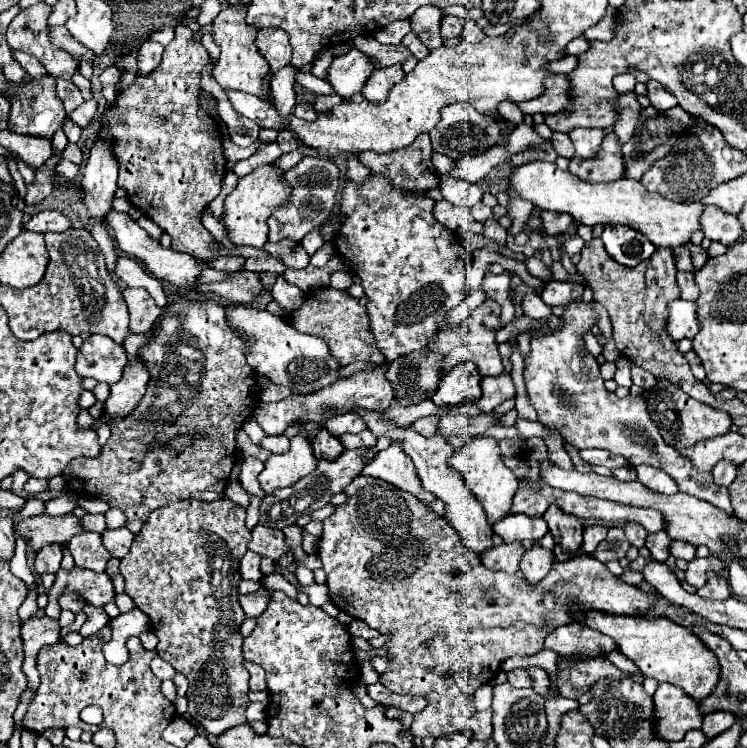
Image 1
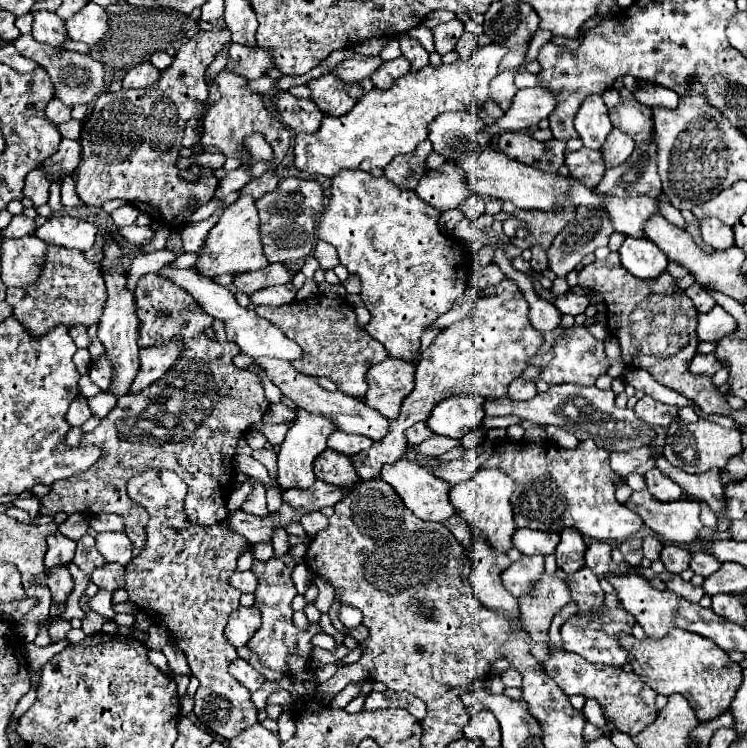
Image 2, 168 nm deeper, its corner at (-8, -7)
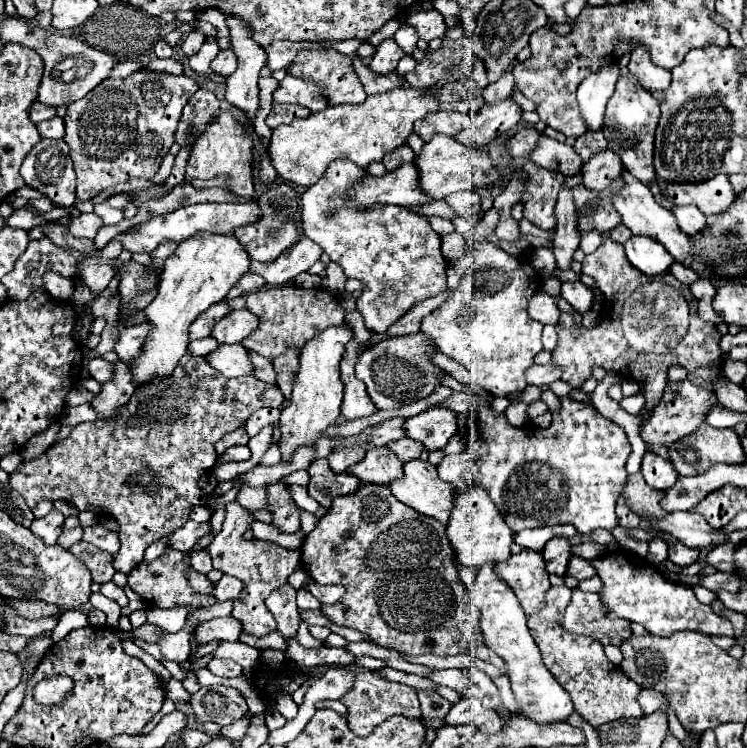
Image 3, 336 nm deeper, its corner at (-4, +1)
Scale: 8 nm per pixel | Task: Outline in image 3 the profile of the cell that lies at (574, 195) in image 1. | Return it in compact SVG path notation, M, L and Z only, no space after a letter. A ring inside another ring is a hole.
M445 134L433 136L433 140L423 146L421 154L415 156L413 162L415 162L417 172L419 172L419 190L425 192L427 196L431 196L433 200L443 200L445 196L453 194L453 192L461 192L461 190L469 190L469 188L481 188L481 186L485 186L485 184L493 184L495 180L499 180L499 172L495 170L495 166L493 166L493 162L491 162L487 150L477 150L477 152L473 152L473 148L461 146L455 138L445 136Z

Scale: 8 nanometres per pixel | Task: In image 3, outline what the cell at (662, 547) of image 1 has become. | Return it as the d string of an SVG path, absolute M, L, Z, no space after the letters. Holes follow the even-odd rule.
M681 542L669 546L669 560L673 564L679 564L679 566L691 566L693 562L699 560L699 554L701 554L699 550L693 550Z

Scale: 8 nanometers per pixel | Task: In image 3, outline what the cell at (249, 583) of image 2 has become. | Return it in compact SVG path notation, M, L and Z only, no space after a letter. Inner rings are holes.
M225 576L213 588L213 596L217 602L235 600L239 592L241 592L241 582L237 582L235 578L225 578Z

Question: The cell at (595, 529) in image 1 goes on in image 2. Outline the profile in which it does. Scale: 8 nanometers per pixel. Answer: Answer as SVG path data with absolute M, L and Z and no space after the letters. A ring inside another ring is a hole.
M593 542L585 552L585 562L597 576L621 574L623 570L627 570L627 566L613 566L611 546L605 542Z

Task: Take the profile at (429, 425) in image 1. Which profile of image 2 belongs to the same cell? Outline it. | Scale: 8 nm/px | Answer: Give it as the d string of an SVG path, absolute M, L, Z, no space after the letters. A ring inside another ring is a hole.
M417 422L405 432L405 436L407 436L409 444L421 444L423 440L433 436L433 430L427 426L427 422Z

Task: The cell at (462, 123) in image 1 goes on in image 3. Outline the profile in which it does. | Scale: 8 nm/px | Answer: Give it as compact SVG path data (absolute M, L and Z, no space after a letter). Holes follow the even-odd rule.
M431 112L425 116L425 120L415 122L413 132L417 136L421 136L425 142L429 142L435 134L447 134L447 136L455 136L459 134L463 128L467 128L471 124L471 116L469 114L461 114L461 112Z

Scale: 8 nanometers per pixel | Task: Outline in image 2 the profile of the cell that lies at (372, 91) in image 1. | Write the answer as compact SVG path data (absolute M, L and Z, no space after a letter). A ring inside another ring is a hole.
M399 56L399 58L395 58L395 60L385 62L385 64L371 76L371 80L373 80L373 84L375 84L377 90L387 90L387 88L393 86L393 82L395 82L397 78L409 74L409 70L411 70L411 66L409 66L407 58Z

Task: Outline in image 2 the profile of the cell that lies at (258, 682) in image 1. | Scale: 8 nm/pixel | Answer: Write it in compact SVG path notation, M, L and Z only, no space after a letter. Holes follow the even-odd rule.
M241 658L235 660L229 670L231 670L233 678L237 678L249 692L259 690L263 686L263 682L265 682L265 676L261 672L257 672L249 662L245 662Z

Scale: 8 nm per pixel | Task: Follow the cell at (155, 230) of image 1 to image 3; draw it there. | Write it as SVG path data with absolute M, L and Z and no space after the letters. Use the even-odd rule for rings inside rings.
M95 204L95 210L93 210L97 216L103 218L105 224L117 224L123 220L123 210L119 208L111 208L107 204Z

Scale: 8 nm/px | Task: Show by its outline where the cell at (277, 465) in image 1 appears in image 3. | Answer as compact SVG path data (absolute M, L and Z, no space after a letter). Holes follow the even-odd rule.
M349 324L329 326L317 336L313 336L305 346L299 350L299 370L293 380L293 392L289 404L281 410L281 442L279 450L283 458L289 458L293 450L301 444L315 442L321 432L335 424L337 416L341 414L341 400L343 400L343 382L339 380L339 362L343 358L345 346L353 340L353 330Z

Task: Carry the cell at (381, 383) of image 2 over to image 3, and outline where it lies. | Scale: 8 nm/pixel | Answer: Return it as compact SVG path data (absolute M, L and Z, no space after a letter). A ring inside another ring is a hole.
M415 332L401 338L389 338L375 346L369 346L355 364L355 376L367 384L367 394L373 404L383 408L397 408L399 404L409 404L423 400L441 386L441 374L445 374L439 366L433 364L431 354L437 348L433 340L425 332Z

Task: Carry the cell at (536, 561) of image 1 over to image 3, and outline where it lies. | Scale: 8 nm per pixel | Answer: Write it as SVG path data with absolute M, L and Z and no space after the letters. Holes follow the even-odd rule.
M551 586L547 592L547 606L527 618L527 626L541 650L547 670L569 692L575 712L593 728L611 720L641 716L641 706L637 704L637 694L641 688L633 680L625 678L621 668L615 668L615 664L607 660L603 644L595 638L571 634L563 628L563 614L569 600L571 590L567 586Z

